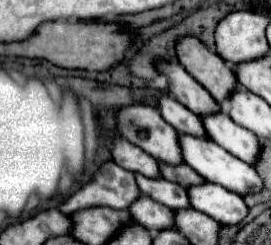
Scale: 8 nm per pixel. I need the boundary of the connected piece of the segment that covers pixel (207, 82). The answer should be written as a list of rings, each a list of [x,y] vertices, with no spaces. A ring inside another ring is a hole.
[[[191,35],[179,37],[175,41],[175,51],[185,71],[199,85],[203,85],[219,105],[223,105],[237,83],[233,69],[227,67],[225,61],[215,55],[215,51],[207,49],[199,39]]]

